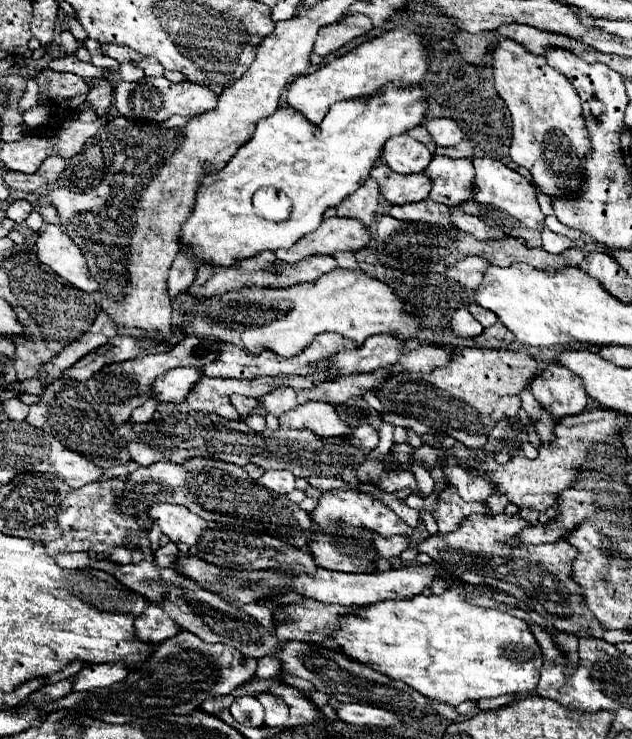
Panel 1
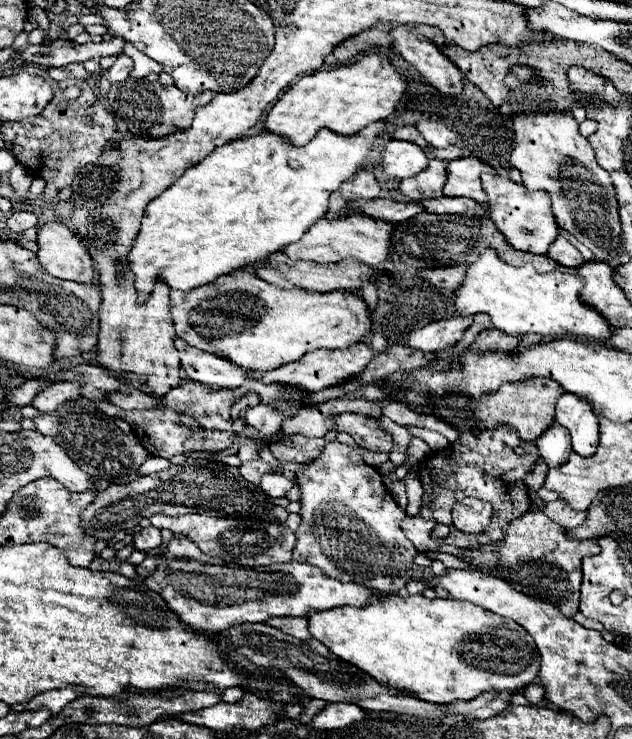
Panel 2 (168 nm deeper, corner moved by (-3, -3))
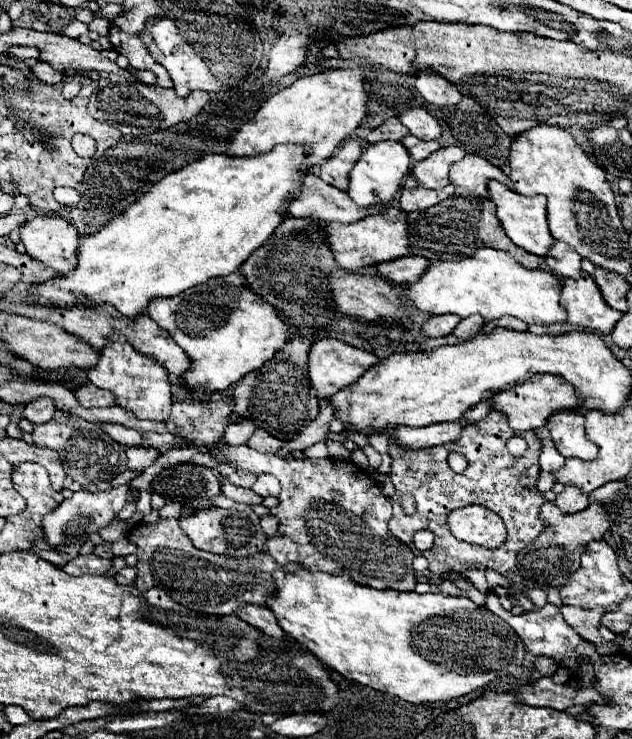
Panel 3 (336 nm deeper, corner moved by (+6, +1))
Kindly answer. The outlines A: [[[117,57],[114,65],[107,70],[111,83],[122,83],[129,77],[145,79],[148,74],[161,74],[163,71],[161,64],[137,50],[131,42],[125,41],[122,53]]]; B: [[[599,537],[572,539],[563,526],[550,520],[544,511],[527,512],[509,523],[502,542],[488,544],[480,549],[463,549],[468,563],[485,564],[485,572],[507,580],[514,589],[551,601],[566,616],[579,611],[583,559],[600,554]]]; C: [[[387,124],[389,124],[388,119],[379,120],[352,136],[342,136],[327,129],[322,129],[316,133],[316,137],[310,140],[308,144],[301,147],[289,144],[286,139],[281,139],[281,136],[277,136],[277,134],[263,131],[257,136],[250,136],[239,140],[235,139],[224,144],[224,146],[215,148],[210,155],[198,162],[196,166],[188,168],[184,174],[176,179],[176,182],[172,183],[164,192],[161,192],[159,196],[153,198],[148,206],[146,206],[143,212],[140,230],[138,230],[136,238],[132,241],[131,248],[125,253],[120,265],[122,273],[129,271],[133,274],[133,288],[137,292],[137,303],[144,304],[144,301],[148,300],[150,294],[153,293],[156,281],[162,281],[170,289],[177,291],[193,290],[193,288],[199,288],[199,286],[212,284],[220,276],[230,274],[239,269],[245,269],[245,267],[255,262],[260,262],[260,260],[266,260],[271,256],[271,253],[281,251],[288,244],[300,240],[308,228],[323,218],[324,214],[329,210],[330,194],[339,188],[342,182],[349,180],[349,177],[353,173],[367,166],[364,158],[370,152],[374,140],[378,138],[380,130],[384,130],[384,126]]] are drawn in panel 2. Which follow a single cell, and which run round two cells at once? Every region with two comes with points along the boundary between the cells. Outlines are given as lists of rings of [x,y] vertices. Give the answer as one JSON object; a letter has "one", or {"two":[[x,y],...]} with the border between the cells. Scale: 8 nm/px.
{"A":{"two":[[122,53],[125,53],[131,59],[132,68],[129,73],[130,76]]},"B":"one","C":"one"}

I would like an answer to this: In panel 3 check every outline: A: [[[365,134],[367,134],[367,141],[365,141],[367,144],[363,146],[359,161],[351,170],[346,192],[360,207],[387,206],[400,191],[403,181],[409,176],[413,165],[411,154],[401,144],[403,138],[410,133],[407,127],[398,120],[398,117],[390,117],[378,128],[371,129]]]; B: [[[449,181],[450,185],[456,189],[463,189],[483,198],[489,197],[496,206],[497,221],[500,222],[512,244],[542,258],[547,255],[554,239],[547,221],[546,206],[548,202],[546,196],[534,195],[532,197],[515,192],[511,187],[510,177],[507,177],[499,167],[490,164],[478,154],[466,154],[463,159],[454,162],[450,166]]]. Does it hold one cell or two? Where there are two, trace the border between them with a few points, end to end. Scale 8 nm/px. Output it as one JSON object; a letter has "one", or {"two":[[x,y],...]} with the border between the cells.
{"A":{"two":[[400,141],[384,139],[367,144]]},"B":{"two":[[510,186],[492,179],[486,185],[488,196]]}}

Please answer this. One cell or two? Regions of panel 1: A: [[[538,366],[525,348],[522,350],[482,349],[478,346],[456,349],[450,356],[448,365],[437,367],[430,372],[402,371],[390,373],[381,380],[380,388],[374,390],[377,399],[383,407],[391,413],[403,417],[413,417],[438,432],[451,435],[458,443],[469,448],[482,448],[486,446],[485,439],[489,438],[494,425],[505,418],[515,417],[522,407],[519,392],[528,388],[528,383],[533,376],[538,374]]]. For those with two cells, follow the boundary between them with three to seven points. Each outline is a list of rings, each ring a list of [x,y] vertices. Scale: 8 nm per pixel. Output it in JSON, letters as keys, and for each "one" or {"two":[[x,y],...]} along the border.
{"A":"one"}

